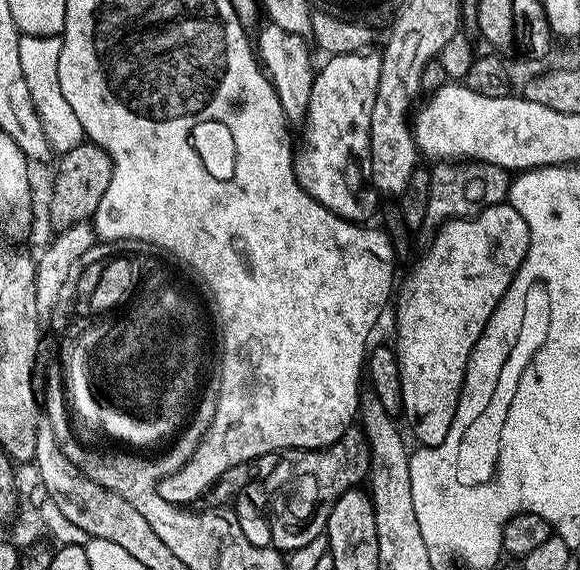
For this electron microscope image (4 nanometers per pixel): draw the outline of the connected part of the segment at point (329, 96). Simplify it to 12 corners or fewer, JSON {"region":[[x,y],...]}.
{"region":[[378,53],[318,67],[295,175],[349,222],[380,209],[365,167]]}

